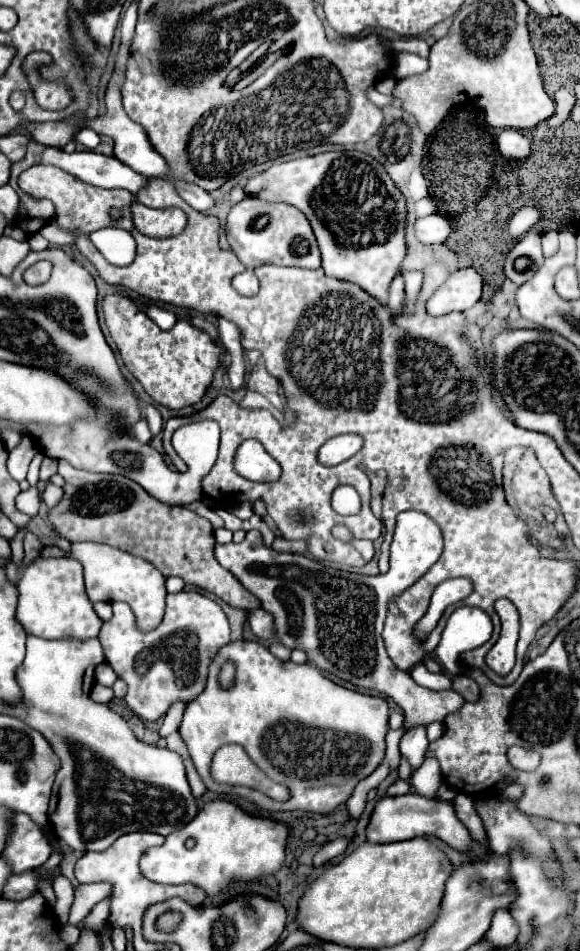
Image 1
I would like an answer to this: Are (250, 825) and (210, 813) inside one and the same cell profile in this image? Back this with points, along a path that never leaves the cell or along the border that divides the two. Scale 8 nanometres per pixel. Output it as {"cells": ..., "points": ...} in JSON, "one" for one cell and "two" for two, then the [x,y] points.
{"cells":"one","points":[[225,832]]}

